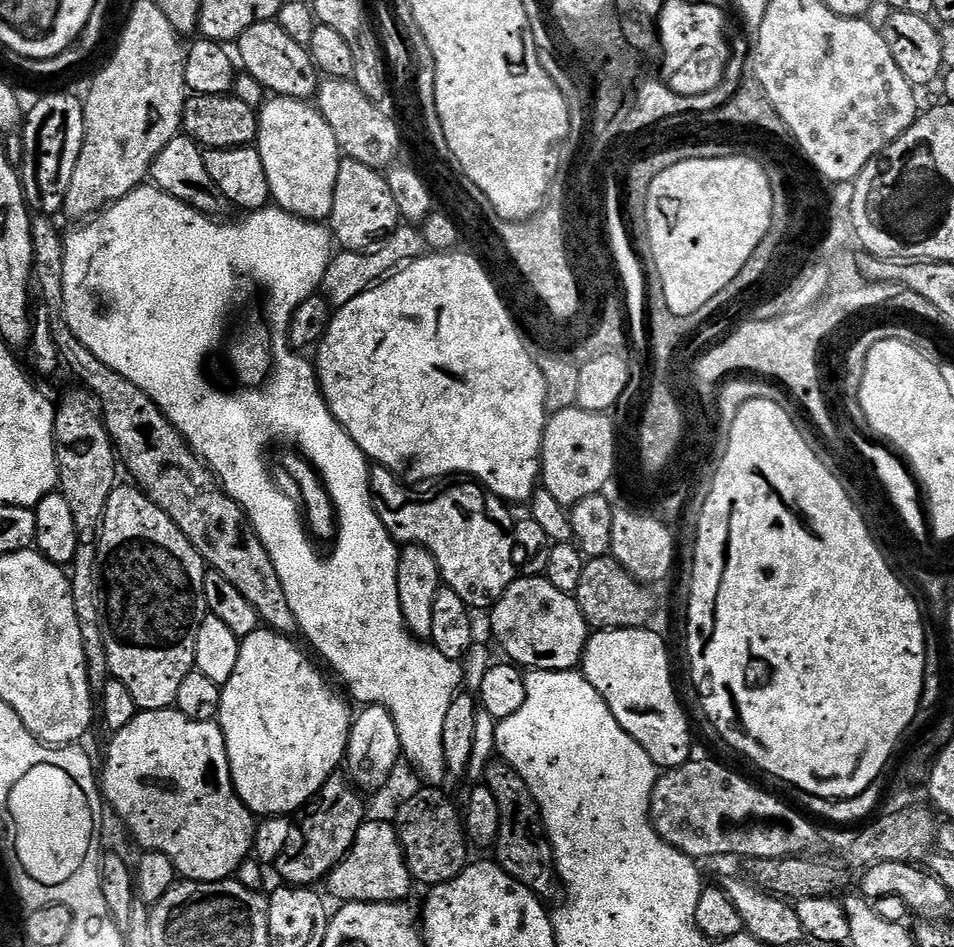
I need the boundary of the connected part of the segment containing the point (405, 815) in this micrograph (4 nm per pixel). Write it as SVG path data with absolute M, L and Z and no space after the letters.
M436 786L421 787L420 792L416 793L414 798L399 805L394 815L394 824L398 829L400 845L404 851L404 861L408 864L408 873L417 885L435 886L442 882L450 882L450 878L454 878L470 863L470 857L468 857L470 841L464 830L461 813L458 808L456 812L455 806L448 801L447 794L440 791L444 790Z

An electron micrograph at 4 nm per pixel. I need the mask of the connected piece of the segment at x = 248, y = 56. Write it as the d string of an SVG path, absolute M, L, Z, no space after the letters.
M276 21L255 23L236 41L236 54L243 71L250 73L263 86L265 93L295 100L311 101L318 87L316 64L305 45L294 42Z

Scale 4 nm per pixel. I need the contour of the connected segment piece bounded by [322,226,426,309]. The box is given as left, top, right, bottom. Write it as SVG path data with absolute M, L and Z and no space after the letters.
M397 226L371 250L362 252L337 251L324 275L322 295L333 309L346 306L346 302L354 302L354 298L358 298L358 294L370 290L381 280L387 280L392 273L400 271L410 261L425 255L425 252L423 234L421 229L416 226Z

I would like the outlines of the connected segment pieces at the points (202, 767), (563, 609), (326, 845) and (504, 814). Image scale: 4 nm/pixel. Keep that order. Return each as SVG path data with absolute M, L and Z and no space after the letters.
M175 707L150 710L149 712L137 711L136 717L130 722L130 726L122 726L122 730L111 733L110 739L112 741L108 744L108 753L104 756L104 769L101 767L98 772L98 783L106 804L109 804L120 815L121 822L128 827L129 834L141 844L141 849L166 854L174 862L177 873L185 881L205 880L206 882L214 882L215 880L235 877L237 875L236 867L244 859L249 859L252 850L254 814L242 803L239 794L236 793L235 786L232 784L232 771L226 754L226 742L219 723L216 720L194 722L177 712Z
M520 576L490 609L492 636L511 663L537 672L571 672L581 667L590 626L575 595L558 590L544 576Z
M340 774L331 776L317 790L314 797L316 808L309 807L295 817L290 842L286 842L286 850L282 850L276 859L274 871L284 879L281 881L285 885L316 886L343 862L344 855L352 849L360 825L366 820L366 804L364 800L360 801L359 795L361 793Z
M496 758L494 762L484 772L483 787L494 794L494 802L498 802L498 834L494 845L494 859L501 868L506 870L508 876L513 876L518 882L526 885L531 892L544 898L554 884L554 861L552 859L552 845L548 842L548 837L544 831L544 820L540 817L540 807L536 805L534 794L522 782L522 778L515 772L509 764Z

